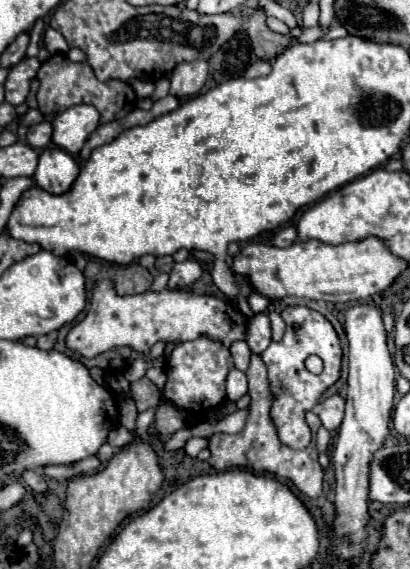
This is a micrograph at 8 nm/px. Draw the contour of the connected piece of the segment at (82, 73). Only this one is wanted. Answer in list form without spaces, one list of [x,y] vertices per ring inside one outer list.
[[[54,54],[50,56],[38,70],[38,80],[40,88],[36,94],[38,108],[68,108],[80,102],[94,104],[100,112],[100,124],[120,120],[128,112],[136,108],[136,94],[130,84],[120,82],[120,80],[110,80],[110,82],[100,82],[90,68],[88,62],[70,62],[64,54]]]

